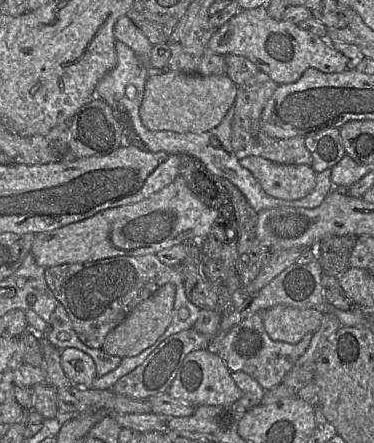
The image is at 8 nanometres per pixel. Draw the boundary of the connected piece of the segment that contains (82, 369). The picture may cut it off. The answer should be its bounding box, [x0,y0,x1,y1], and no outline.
[61,348,97,386]

